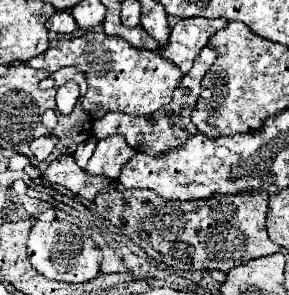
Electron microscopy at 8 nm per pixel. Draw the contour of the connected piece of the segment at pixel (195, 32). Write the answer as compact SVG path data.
M189 17L181 19L173 31L169 45L161 49L161 57L175 63L183 73L189 73L193 67L193 59L199 55L201 47L221 29L227 27L225 19L203 19L203 17Z

